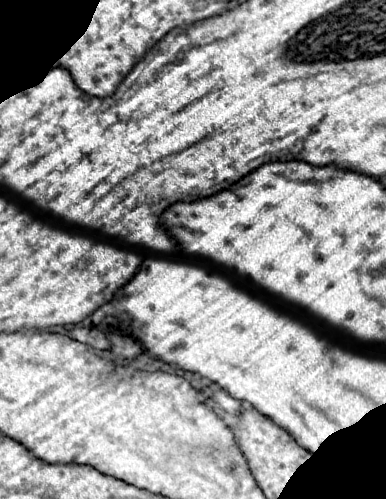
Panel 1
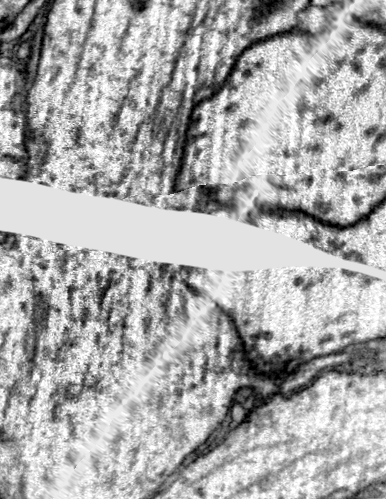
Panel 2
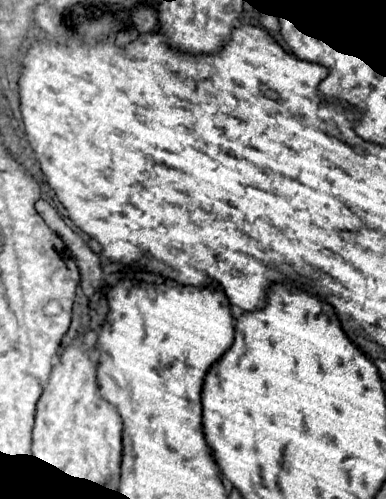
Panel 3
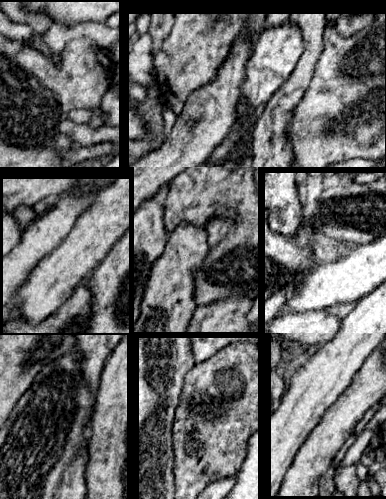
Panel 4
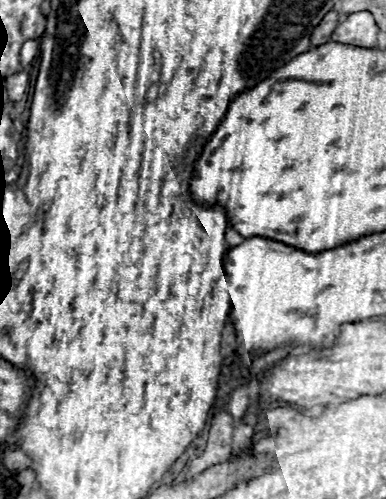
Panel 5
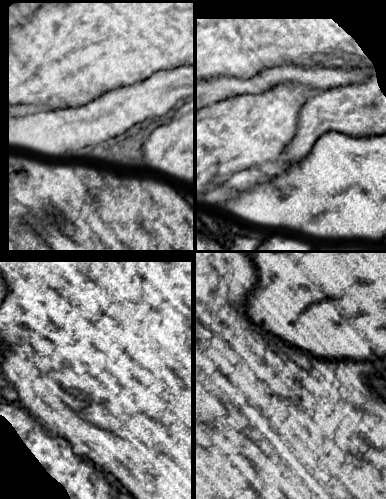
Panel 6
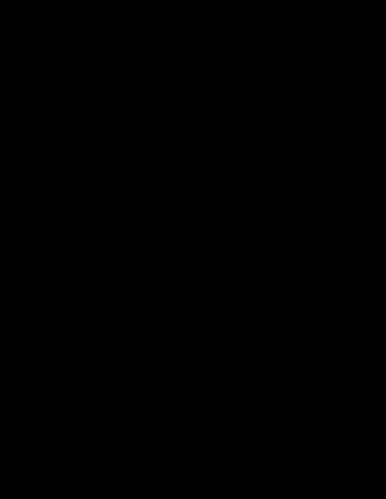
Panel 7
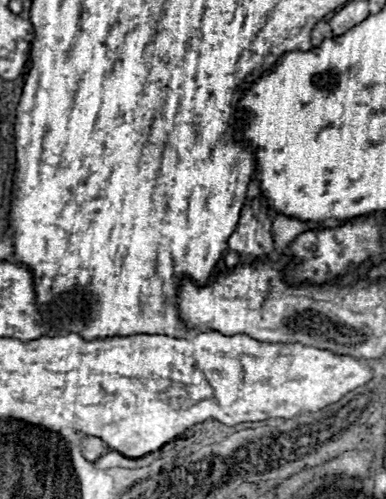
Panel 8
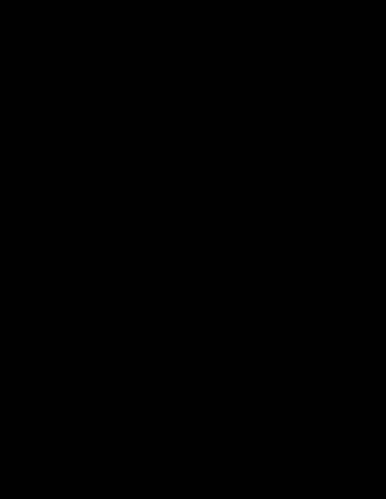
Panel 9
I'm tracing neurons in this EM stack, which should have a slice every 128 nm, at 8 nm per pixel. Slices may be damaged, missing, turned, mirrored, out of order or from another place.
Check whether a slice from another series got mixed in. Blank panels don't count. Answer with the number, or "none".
4

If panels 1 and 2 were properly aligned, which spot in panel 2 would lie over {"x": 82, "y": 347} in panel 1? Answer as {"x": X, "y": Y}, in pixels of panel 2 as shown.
{"x": 253, "y": 424}

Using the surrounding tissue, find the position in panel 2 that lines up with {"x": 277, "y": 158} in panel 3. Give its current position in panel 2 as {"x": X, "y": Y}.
{"x": 92, "y": 257}

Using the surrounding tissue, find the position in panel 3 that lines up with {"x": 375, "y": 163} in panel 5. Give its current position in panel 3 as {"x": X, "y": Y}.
{"x": 269, "y": 480}

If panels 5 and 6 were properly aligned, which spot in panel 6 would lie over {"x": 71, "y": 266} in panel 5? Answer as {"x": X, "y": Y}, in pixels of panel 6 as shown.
{"x": 88, "y": 356}

